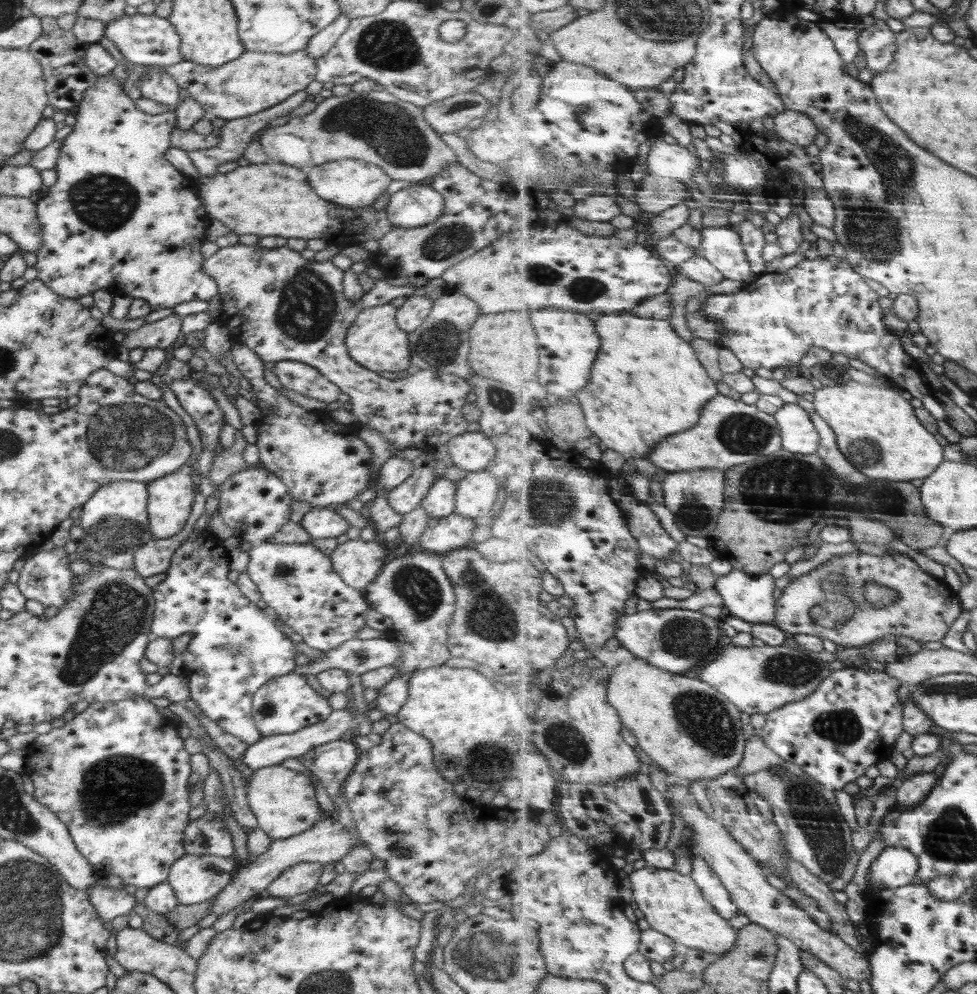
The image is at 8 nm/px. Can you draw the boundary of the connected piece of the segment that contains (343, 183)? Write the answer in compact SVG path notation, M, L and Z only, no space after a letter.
M342 159L322 164L308 172L308 181L312 189L324 200L345 208L366 208L372 205L379 196L382 196L392 179L384 169L375 164L360 159Z

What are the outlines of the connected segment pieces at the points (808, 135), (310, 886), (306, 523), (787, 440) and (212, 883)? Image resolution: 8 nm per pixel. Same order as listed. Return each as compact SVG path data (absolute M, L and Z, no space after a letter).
M786 110L774 118L775 130L782 138L788 142L805 148L810 144L815 144L819 138L820 130L812 116L806 112L796 112L796 110Z
M314 862L294 864L275 878L267 888L270 897L288 899L318 888L323 865Z
M311 508L300 521L300 525L315 538L338 538L346 534L351 526L334 508Z
M786 403L775 415L782 427L783 448L794 454L816 454L820 450L822 435L807 408Z
M186 853L172 864L166 882L174 889L179 904L200 904L200 902L216 898L218 892L232 882L232 876L236 872L234 865L237 861L236 855L223 857L211 854Z

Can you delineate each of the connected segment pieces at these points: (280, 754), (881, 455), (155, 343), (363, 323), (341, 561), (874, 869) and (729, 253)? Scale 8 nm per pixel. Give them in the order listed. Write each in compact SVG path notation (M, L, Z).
M348 707L338 708L330 714L326 721L302 728L299 732L261 737L256 743L247 746L242 762L245 763L247 768L256 771L260 768L281 765L285 760L303 756L311 749L323 746L322 744L341 740L342 736L355 726L354 711L353 708Z
M852 380L848 384L824 386L813 396L817 411L835 428L842 452L856 468L874 479L927 479L946 460L945 446L922 423L914 404L894 385L881 387Z
M173 313L149 324L144 323L137 330L128 331L121 346L129 350L135 348L172 349L173 343L181 332L182 317L182 315Z
M390 303L371 306L360 311L348 328L345 342L349 356L369 371L404 372L410 366L408 333L396 322L397 308Z
M363 539L349 540L343 544L338 544L334 551L329 554L334 572L348 584L363 593L364 588L370 584L386 562L386 550L384 545L375 541L364 541Z
M896 845L882 851L869 869L865 892L878 887L898 888L917 882L920 859L912 850Z
M727 226L705 228L702 232L702 256L713 262L726 278L747 283L752 277L759 276L753 270L738 230Z

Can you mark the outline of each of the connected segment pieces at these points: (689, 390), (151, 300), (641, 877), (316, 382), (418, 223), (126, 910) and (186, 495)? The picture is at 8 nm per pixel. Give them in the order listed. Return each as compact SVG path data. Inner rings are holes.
M632 311L626 313L620 312L616 314L606 314L599 318L596 322L600 336L604 336L604 352L600 352L600 360L594 364L592 368L592 380L584 390L578 393L576 400L584 407L588 426L592 428L595 434L602 439L609 448L621 453L627 460L638 460L638 458L646 459L658 446L660 442L664 442L668 436L692 430L700 420L706 404L710 403L712 399L720 394L718 383L710 376L706 365L699 360L699 354L696 353L695 346L688 342L680 333L674 328L671 319L654 319L644 318L644 316L636 315Z
M108 72L106 76L98 76L98 80L86 89L82 102L72 111L76 116L76 123L72 132L63 140L60 148L60 156L54 170L58 180L50 186L49 192L43 198L38 199L36 204L37 220L41 228L41 246L36 253L36 265L38 270L37 279L44 285L47 285L53 292L69 299L79 299L81 296L94 295L98 290L109 291L116 296L132 296L135 299L145 300L152 311L161 308L173 308L180 302L191 300L207 300L218 293L217 283L212 276L204 271L204 256L201 254L201 248L206 241L205 233L210 224L207 218L207 210L204 201L198 195L197 180L188 178L178 169L174 168L166 160L166 151L170 148L170 135L172 129L176 127L175 111L164 113L146 114L136 108L134 101L124 93L120 81Z
M645 866L635 870L630 878L634 899L652 929L667 934L688 952L693 949L704 950L720 957L732 949L736 950L739 934L704 896L703 888L691 874L680 874L675 868Z
M292 360L275 362L273 372L286 389L317 398L327 404L338 400L340 396L340 387L308 364Z
M410 186L391 194L387 218L394 227L418 229L444 213L444 197L431 186Z
M100 882L88 886L88 899L96 907L103 922L111 922L116 916L129 915L139 904L130 889L109 888Z
M187 463L168 474L168 476L162 476L158 480L153 480L147 484L147 492L149 493L147 500L147 513L149 518L149 529L153 538L166 539L179 533L183 525L186 524L190 511L192 510L192 502L194 502L195 484L191 477L192 467Z

